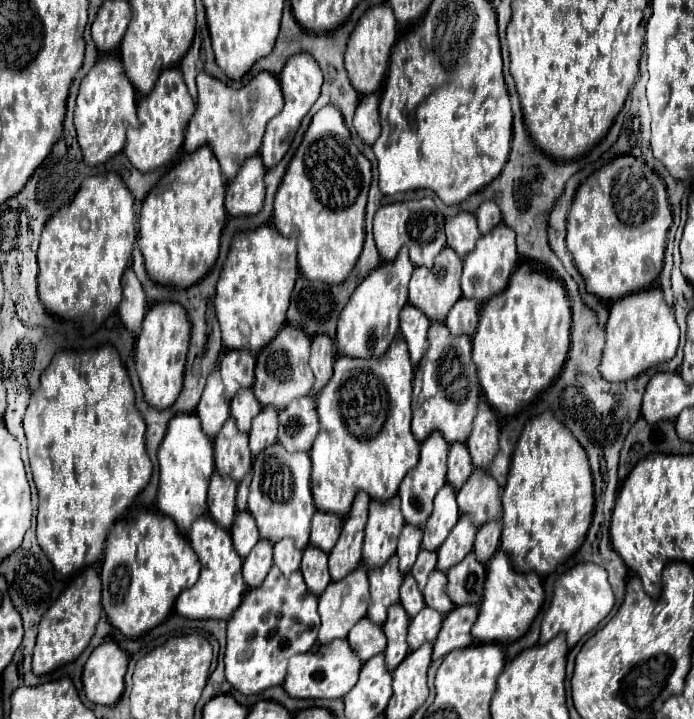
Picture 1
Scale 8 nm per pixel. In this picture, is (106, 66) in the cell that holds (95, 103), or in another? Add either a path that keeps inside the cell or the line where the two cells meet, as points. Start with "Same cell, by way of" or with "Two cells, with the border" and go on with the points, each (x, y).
Same cell, by way of (99, 100), (93, 76)

